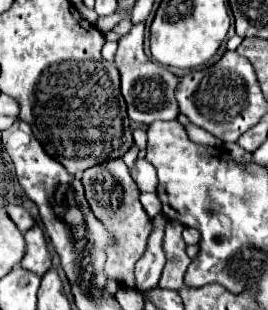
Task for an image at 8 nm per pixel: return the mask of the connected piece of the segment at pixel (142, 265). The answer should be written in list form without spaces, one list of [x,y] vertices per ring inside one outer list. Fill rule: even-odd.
[[[156,215],[154,219],[154,229],[148,237],[148,247],[144,255],[136,263],[136,287],[138,291],[148,291],[158,285],[162,267],[164,267],[164,249],[162,249],[162,239],[164,239],[164,227],[166,227],[166,217]]]

